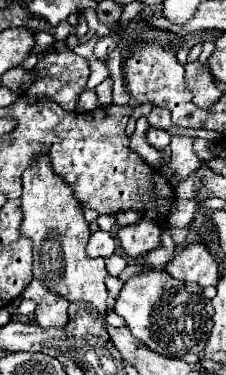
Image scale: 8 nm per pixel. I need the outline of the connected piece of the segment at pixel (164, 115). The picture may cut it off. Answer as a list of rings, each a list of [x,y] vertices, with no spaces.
[[[155,107],[155,109],[149,113],[147,119],[149,119],[149,125],[153,125],[153,127],[173,127],[169,109],[165,109],[165,107]]]

